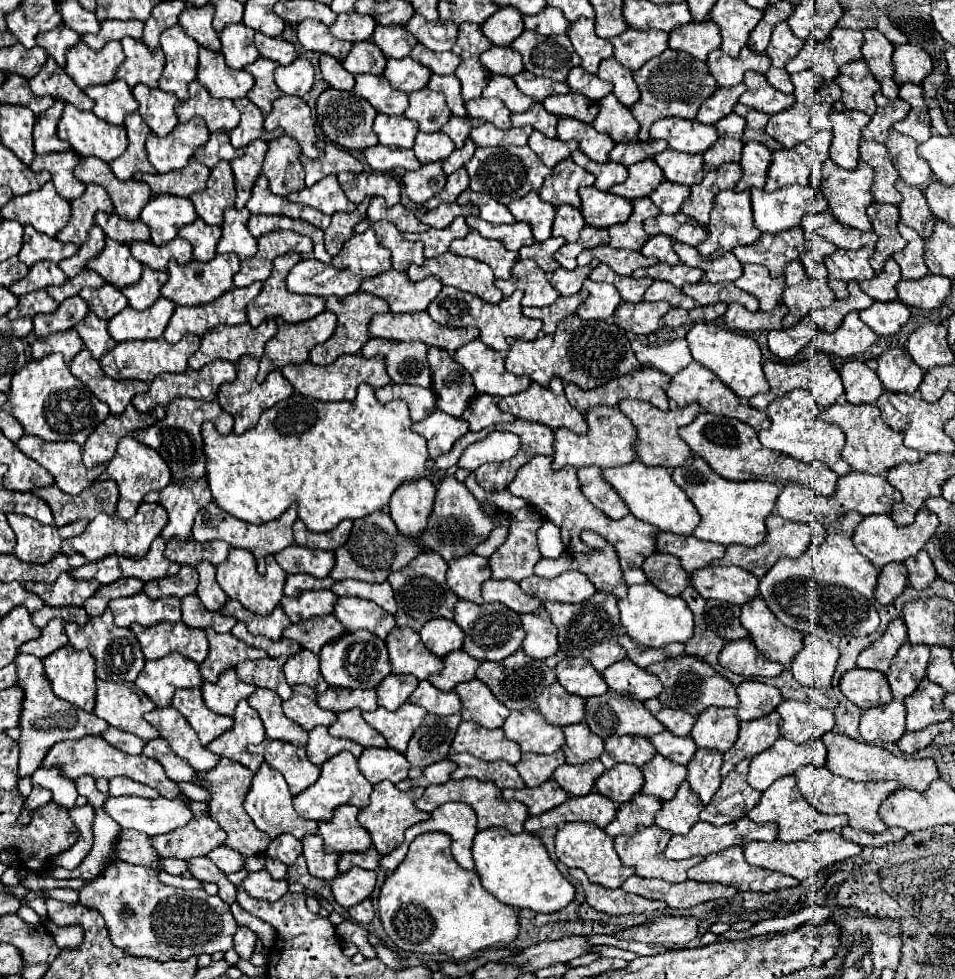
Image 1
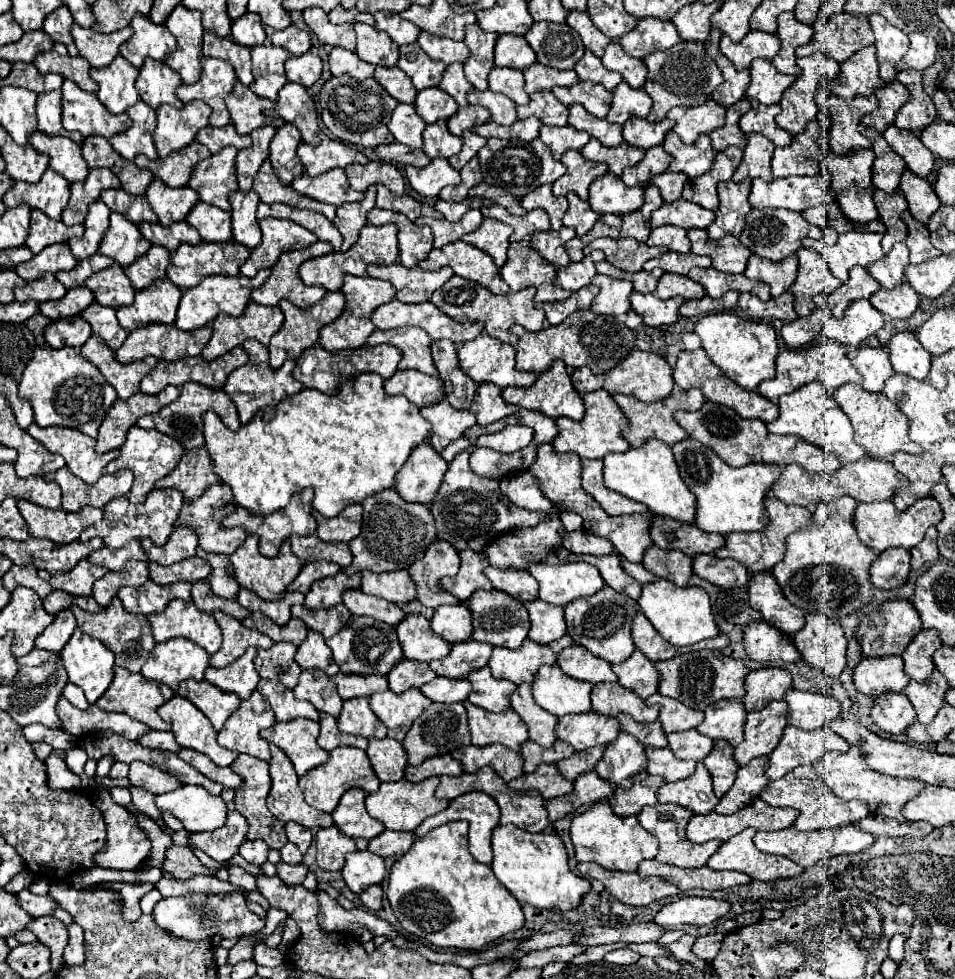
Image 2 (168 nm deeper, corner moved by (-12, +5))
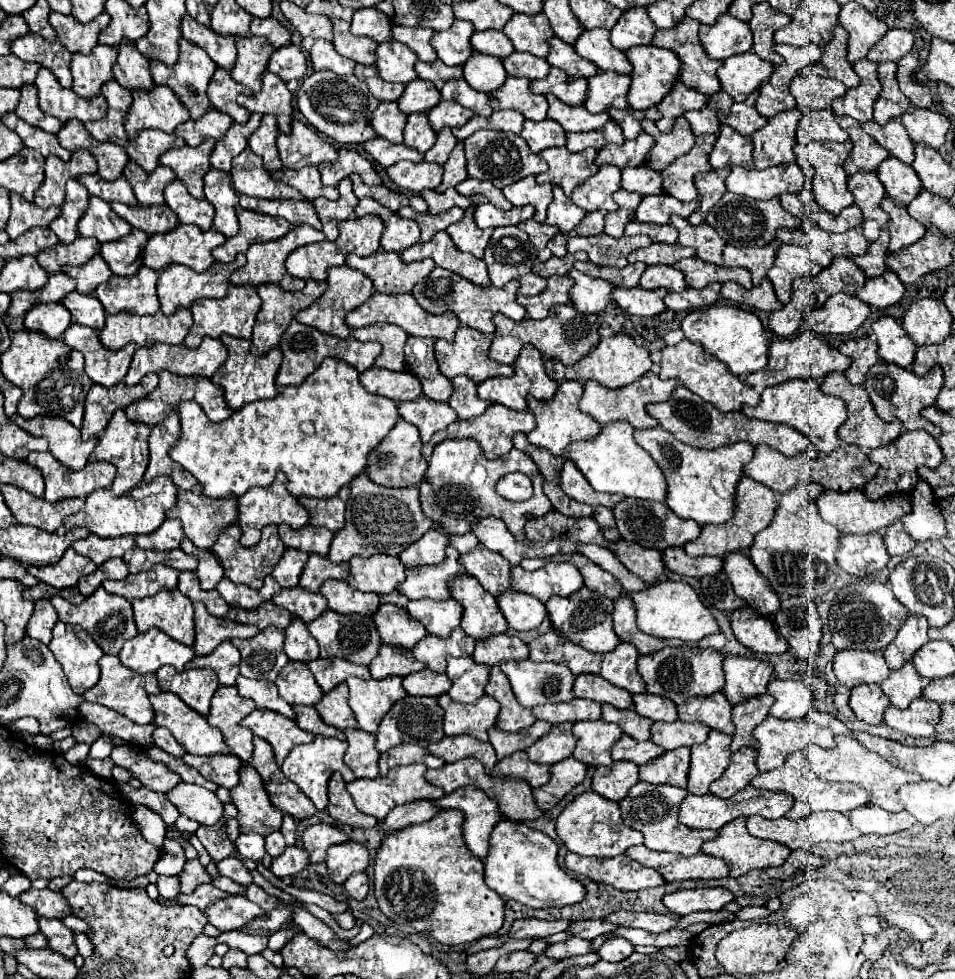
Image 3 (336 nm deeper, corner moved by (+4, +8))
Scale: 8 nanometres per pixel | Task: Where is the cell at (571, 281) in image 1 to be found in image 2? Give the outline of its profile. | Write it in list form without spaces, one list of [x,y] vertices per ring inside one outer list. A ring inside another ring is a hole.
[[[586,256],[580,262],[570,262],[566,268],[560,268],[558,276],[556,276],[556,284],[566,288],[566,290],[576,292],[582,286],[588,286],[594,276],[596,276],[594,262],[590,256]]]

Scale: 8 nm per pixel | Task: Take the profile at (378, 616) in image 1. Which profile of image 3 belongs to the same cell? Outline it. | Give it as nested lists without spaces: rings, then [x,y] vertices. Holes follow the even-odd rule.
[[[328,579],[320,593],[326,597],[328,607],[336,613],[360,613],[360,615],[374,615],[380,599],[376,593],[362,593],[352,589],[346,581]]]

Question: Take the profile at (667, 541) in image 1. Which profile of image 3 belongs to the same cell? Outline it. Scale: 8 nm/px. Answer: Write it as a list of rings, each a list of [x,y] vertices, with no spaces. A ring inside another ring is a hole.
[[[626,497],[612,509],[612,513],[614,513],[616,527],[622,535],[622,539],[634,541],[646,549],[664,551],[668,547],[682,547],[684,543],[688,543],[700,535],[700,527],[692,519],[680,519],[670,507],[666,507],[664,503],[658,503],[658,501],[642,501],[642,499]]]

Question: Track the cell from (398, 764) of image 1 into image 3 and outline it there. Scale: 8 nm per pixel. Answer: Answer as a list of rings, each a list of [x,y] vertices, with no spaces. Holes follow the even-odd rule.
[[[346,729],[348,751],[344,763],[354,771],[356,777],[378,777],[378,757],[374,747],[374,735],[362,729]]]

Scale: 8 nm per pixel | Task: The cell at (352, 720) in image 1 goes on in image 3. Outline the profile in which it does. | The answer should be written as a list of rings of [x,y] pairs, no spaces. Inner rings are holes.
[[[346,683],[336,685],[332,691],[324,693],[324,697],[320,699],[320,703],[314,705],[314,709],[320,713],[320,717],[324,719],[324,723],[336,727],[336,729],[356,729],[358,723],[354,719],[354,713],[348,705],[348,687]]]

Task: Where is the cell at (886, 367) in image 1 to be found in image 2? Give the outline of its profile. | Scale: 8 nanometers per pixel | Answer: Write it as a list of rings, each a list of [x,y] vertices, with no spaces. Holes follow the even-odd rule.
[[[910,332],[894,334],[888,344],[888,356],[894,372],[912,376],[916,380],[926,380],[930,372],[932,356],[920,346],[914,334]]]

